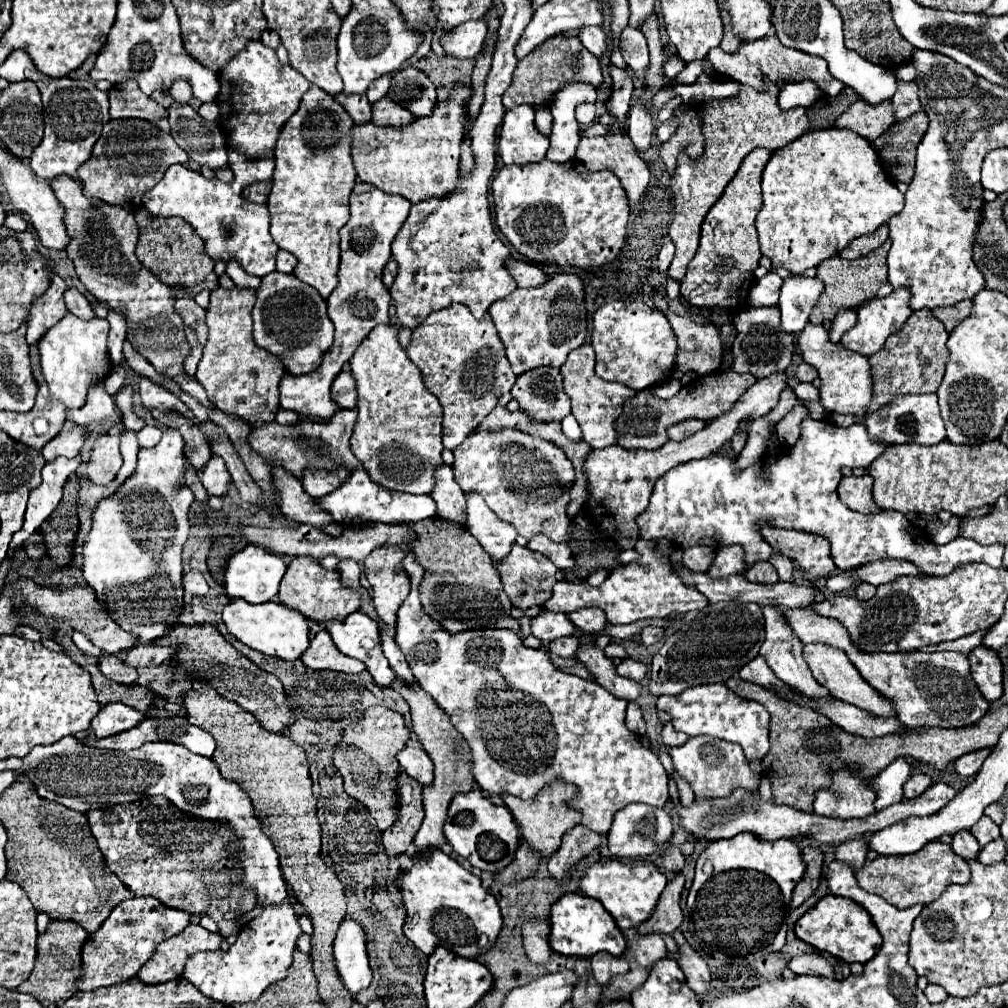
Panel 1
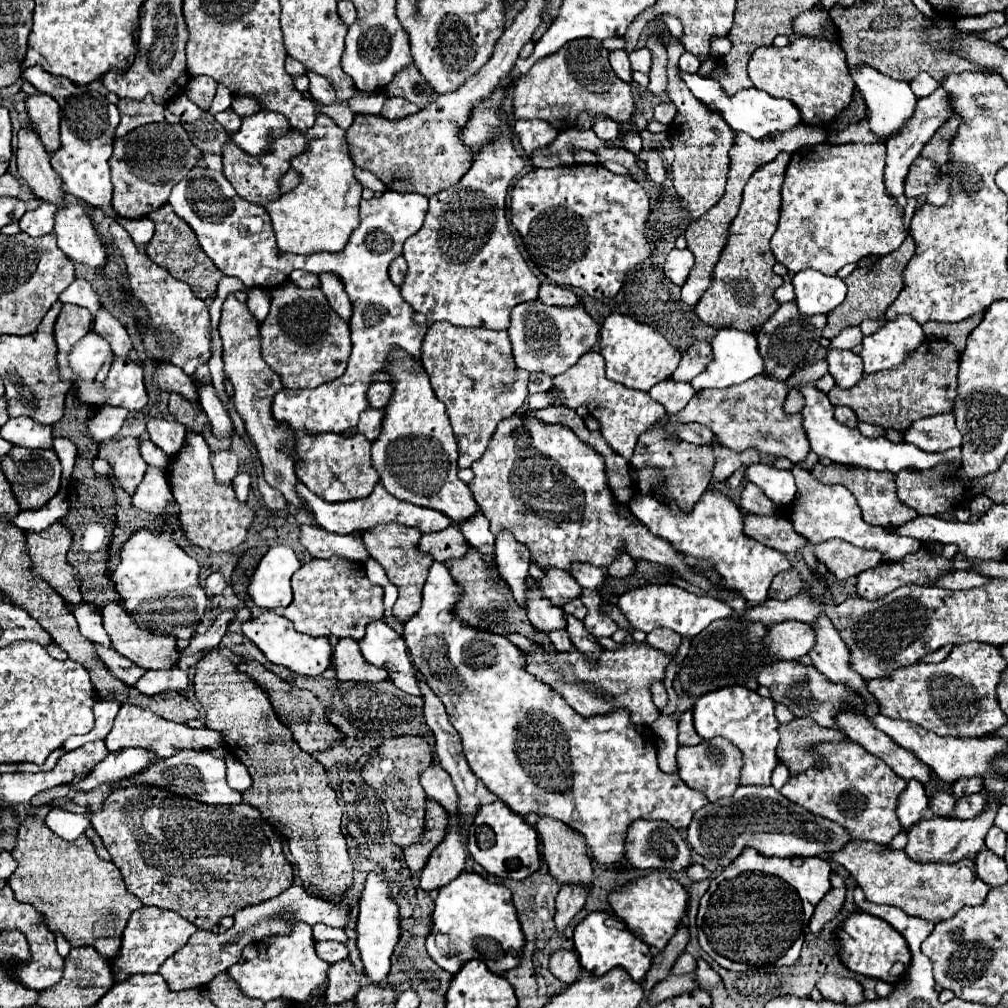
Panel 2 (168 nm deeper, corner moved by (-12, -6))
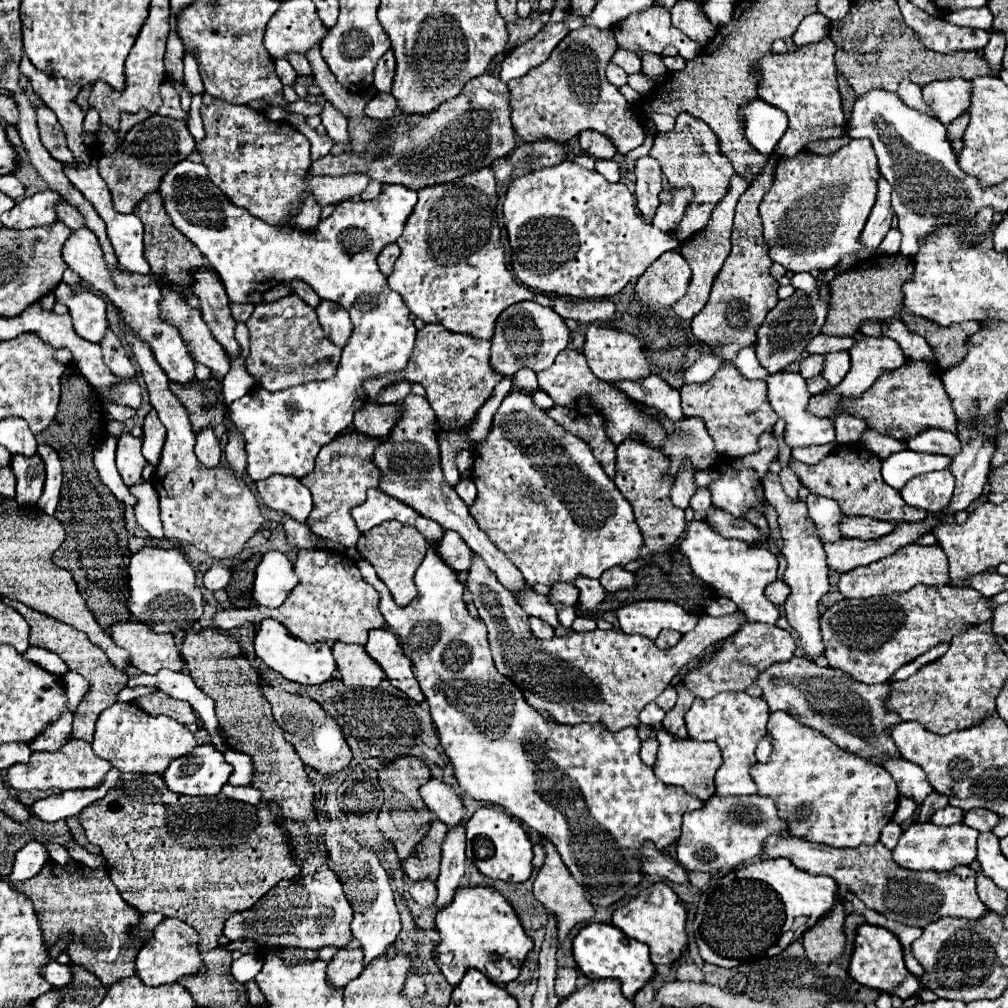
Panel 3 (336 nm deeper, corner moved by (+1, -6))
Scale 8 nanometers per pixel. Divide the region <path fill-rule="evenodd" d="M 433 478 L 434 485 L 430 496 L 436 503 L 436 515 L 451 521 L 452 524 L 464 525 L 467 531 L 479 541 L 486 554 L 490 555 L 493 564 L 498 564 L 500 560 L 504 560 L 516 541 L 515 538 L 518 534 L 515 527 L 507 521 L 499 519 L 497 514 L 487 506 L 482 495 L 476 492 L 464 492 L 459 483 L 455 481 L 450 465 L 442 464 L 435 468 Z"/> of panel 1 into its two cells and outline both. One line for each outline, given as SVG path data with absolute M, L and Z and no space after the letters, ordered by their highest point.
M439 465L434 469L434 485L430 496L436 503L436 515L452 524L464 525L466 521L465 492L455 481L450 465Z
M465 492L465 499L466 521L464 526L479 541L486 554L490 555L493 564L498 564L511 552L518 535L515 527L499 519L479 493Z

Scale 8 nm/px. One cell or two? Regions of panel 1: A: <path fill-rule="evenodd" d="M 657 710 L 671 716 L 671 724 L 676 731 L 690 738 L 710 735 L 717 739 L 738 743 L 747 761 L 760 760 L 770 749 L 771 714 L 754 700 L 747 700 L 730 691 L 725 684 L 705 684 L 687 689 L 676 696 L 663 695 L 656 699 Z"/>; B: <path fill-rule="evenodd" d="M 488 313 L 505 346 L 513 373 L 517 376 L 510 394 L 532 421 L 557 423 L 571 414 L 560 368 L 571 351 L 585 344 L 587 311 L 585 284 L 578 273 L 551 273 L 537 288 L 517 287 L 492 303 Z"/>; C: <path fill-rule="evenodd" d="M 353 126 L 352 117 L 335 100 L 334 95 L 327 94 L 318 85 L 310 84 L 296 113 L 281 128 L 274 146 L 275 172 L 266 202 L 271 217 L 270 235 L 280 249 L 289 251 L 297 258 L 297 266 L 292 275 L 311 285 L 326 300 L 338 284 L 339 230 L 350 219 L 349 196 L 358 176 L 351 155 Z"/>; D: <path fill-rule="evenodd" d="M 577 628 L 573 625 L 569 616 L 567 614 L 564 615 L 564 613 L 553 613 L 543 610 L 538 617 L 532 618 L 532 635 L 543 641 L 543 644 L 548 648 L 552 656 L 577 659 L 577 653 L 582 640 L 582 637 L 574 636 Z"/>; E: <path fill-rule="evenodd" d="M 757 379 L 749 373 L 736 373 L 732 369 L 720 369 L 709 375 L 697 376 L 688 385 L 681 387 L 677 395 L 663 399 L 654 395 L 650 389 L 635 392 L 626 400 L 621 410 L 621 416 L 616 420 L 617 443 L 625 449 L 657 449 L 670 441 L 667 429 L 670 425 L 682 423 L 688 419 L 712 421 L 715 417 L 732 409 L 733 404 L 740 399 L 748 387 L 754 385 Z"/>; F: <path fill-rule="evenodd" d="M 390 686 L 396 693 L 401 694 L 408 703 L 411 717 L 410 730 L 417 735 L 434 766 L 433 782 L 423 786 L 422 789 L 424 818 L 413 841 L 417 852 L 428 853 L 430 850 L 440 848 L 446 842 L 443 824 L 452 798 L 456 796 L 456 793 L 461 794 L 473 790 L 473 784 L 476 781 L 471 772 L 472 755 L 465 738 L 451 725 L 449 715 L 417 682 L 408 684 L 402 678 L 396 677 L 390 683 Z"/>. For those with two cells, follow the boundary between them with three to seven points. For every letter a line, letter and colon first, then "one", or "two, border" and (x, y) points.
A: one
B: two, border (559, 368), (557, 366), (539, 365), (521, 372), (517, 376)
C: one
D: two, border (573, 635), (555, 638), (546, 646)
E: one
F: one

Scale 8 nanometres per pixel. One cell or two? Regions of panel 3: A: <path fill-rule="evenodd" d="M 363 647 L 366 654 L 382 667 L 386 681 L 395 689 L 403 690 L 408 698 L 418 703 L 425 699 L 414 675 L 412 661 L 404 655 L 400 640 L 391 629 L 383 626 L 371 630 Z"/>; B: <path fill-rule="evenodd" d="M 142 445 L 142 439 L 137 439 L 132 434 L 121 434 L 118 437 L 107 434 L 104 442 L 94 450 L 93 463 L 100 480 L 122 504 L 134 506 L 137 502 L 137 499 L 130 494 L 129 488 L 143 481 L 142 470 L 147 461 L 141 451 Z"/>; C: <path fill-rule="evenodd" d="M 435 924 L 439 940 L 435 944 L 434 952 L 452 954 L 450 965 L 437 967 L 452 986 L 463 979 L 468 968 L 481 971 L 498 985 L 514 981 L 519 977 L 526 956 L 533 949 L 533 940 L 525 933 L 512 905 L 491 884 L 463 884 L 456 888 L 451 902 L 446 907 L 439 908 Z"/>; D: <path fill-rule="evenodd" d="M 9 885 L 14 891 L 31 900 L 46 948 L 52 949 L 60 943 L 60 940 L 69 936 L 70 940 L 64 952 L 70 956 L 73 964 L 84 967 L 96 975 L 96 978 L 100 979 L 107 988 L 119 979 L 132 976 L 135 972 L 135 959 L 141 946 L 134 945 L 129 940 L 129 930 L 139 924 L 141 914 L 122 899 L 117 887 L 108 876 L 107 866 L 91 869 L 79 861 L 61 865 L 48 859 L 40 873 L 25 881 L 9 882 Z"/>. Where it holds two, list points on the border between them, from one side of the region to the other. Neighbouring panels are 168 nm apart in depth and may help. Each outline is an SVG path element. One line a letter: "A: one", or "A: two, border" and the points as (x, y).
A: one
B: two, border (117, 437), (114, 462), (121, 480), (129, 487)
C: one
D: one

